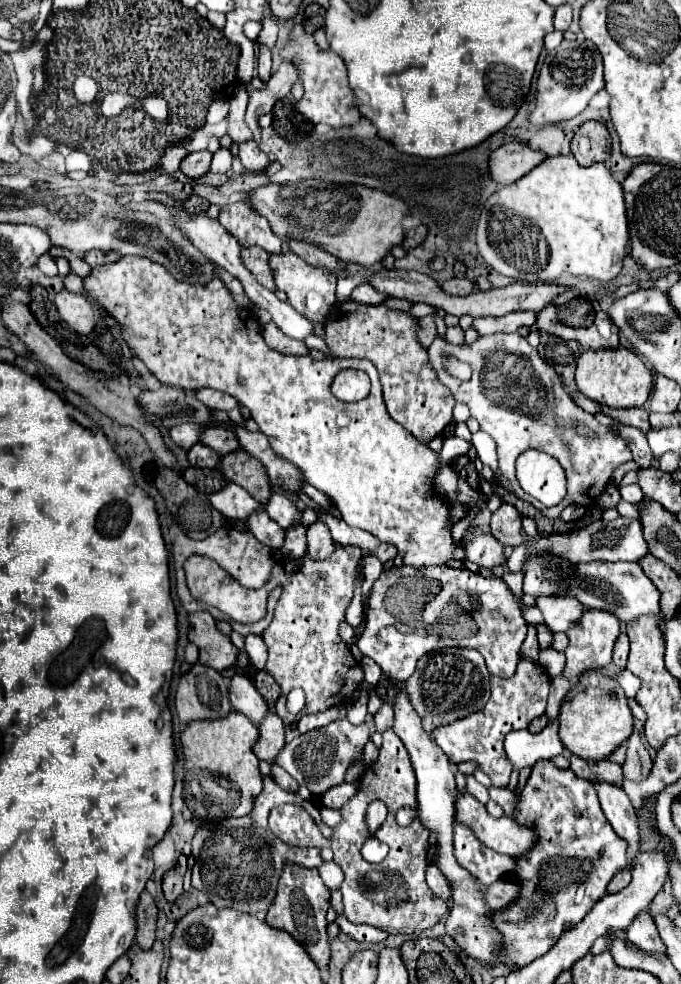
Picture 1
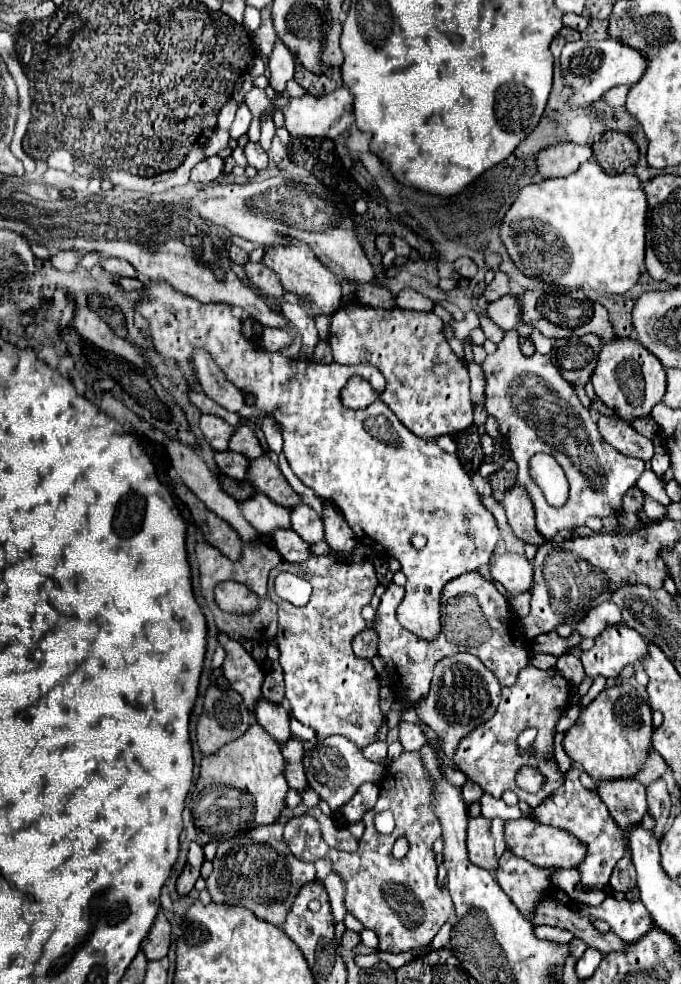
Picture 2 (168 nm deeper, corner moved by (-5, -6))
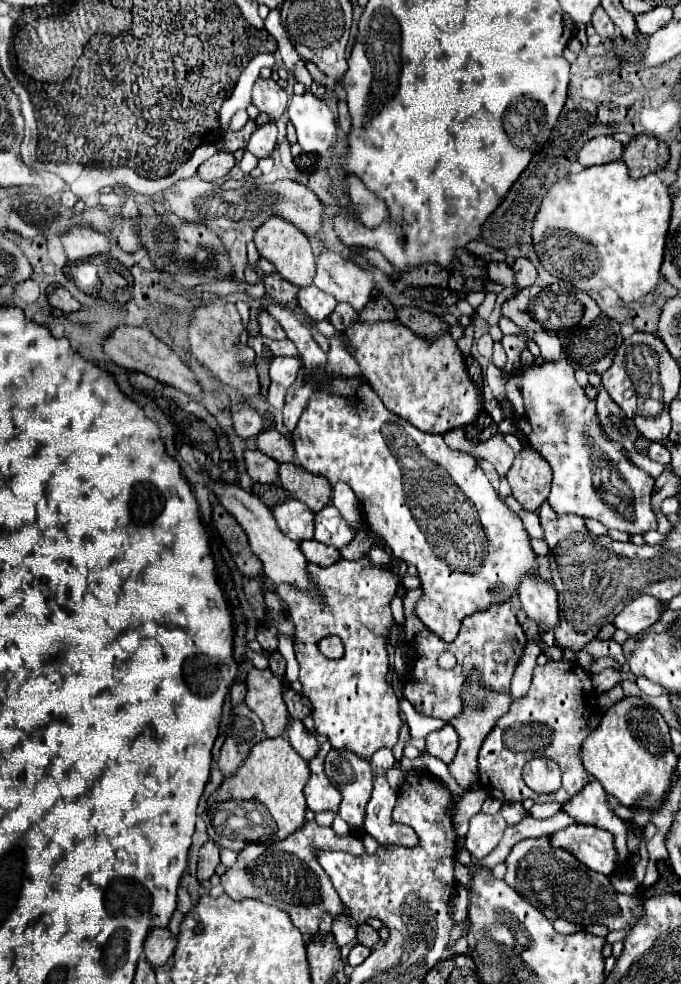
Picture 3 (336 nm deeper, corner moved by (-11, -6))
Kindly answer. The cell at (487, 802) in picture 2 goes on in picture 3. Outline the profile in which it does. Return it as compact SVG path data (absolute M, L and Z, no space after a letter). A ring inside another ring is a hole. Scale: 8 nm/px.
M533 804L527 812L531 818L537 818L537 820L543 820L543 818L549 818L553 814L557 814L561 810L561 804Z

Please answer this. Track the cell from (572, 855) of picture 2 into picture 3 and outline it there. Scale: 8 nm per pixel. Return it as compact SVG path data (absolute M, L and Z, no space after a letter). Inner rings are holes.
M571 824L565 830L551 834L549 842L551 846L569 850L583 866L601 874L613 874L613 836L605 834L605 830L597 830L595 826Z

